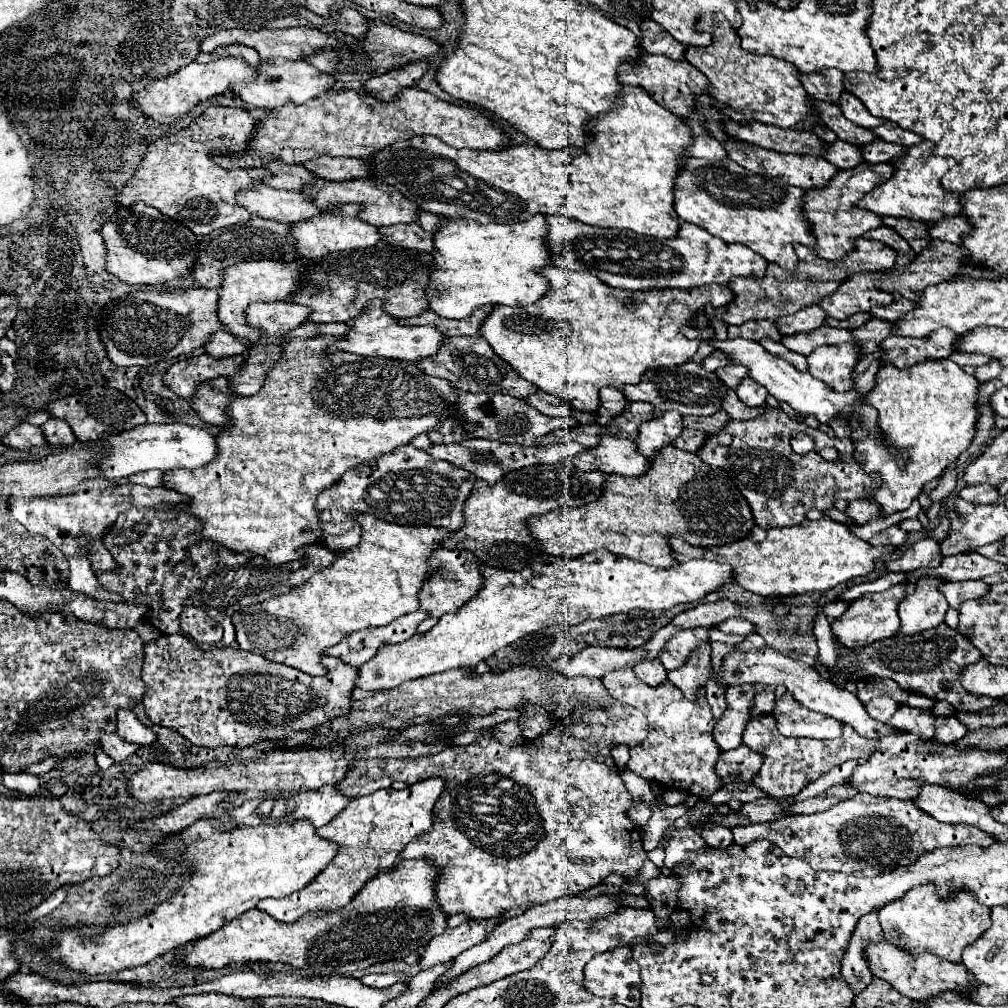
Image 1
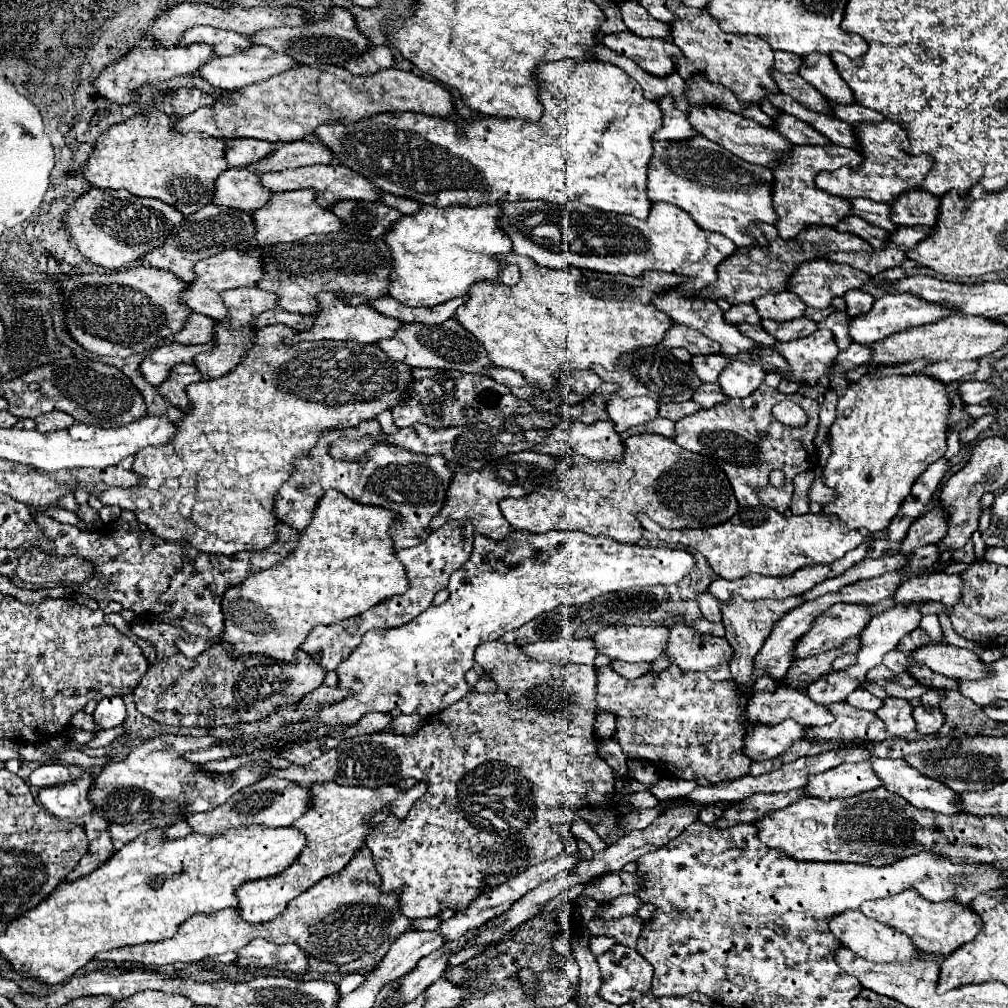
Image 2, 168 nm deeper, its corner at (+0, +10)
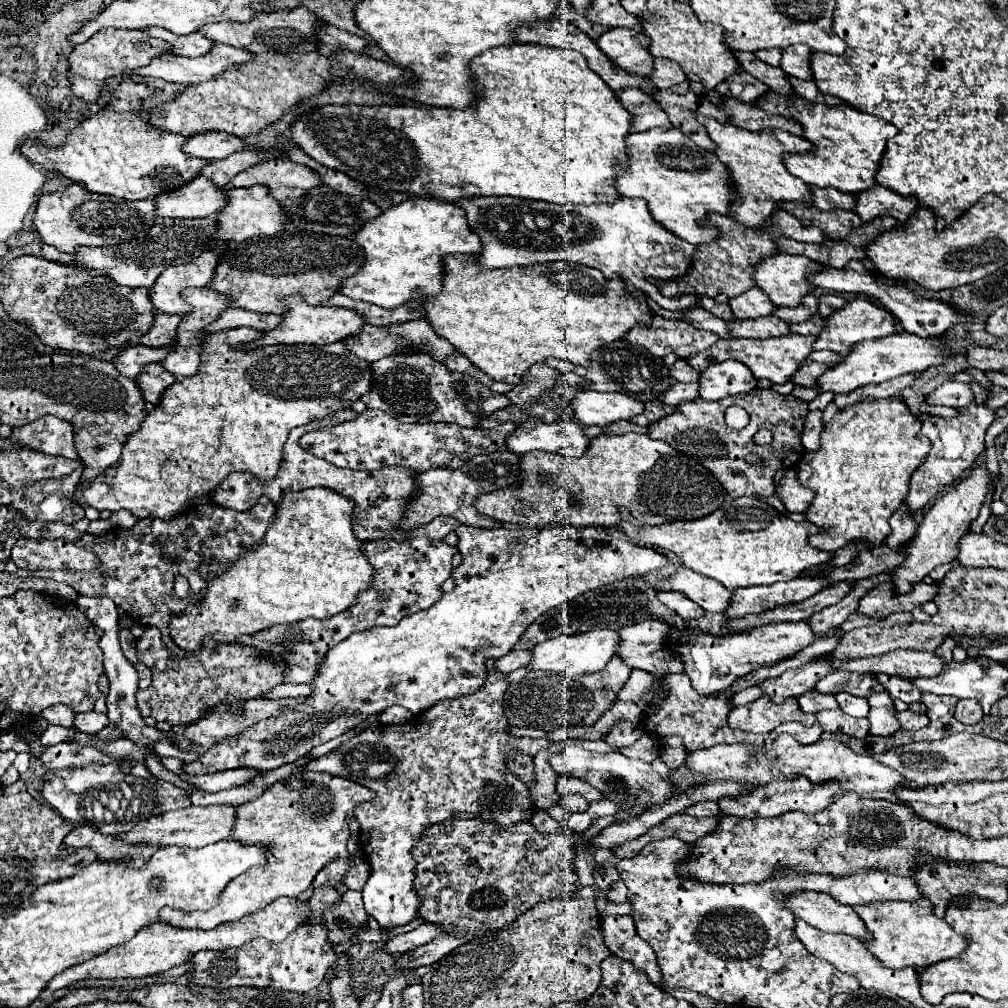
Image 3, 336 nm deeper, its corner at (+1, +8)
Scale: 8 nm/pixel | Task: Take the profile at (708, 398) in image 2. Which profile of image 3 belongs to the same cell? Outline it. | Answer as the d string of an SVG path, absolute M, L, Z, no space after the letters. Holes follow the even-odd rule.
M673 383L667 393L659 397L667 405L679 405L683 401L699 399L699 383Z

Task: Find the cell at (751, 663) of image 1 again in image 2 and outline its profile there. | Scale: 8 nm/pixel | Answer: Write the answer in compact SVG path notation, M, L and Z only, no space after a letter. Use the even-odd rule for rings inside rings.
M674 623L674 627L670 627L666 657L672 665L680 667L682 671L708 671L710 667L722 663L722 659L730 661L730 655L732 655L732 647L728 645L728 641L724 637L702 635L682 623Z

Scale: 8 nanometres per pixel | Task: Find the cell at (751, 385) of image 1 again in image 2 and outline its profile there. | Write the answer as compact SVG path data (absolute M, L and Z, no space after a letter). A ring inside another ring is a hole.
M730 361L720 377L718 385L726 397L748 397L756 387L762 385L766 371L758 365L748 365L742 361Z

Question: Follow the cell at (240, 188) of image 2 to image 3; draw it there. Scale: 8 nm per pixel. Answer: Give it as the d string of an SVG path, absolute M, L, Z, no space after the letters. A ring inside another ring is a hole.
M197 177L173 193L163 193L155 197L157 213L159 217L181 217L181 219L215 217L217 209L225 205L221 189L229 187L219 187L213 185L213 181L209 181L207 177Z

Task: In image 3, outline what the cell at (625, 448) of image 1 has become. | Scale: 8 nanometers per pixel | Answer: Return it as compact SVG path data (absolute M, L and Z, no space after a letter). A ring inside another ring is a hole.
M529 419L507 439L507 449L517 455L529 451L551 451L567 457L581 457L589 447L589 441L591 437L585 435L585 427L575 419L559 423L535 421L533 425Z

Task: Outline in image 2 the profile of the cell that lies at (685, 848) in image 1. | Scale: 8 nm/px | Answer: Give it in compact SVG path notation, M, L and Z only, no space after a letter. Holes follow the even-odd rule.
M649 790L631 794L630 802L636 809L648 809L655 807L660 803L660 801Z

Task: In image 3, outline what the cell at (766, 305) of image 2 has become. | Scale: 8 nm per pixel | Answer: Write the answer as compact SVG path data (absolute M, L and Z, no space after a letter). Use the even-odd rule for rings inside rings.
M757 287L749 289L741 297L729 299L729 305L737 319L759 319L773 315L777 309L777 305L773 305L773 301L769 301L769 297L765 297L765 293L761 293Z

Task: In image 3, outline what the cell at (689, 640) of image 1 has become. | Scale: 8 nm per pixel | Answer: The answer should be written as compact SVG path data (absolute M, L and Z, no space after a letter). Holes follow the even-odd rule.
M593 629L583 635L561 635L549 641L543 641L533 649L533 661L529 663L531 669L555 671L555 673L593 673L603 669L615 655L617 655L617 631L611 629Z

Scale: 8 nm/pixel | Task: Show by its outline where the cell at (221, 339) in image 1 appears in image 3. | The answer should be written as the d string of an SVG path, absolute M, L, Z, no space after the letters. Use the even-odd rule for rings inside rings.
M155 313L153 327L149 329L149 333L141 337L141 343L147 347L173 347L179 323L181 323L181 315Z

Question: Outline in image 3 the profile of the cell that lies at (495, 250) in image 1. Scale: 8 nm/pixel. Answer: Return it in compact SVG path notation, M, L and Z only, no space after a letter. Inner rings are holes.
M423 197L385 209L357 233L355 241L363 247L365 265L343 281L339 293L387 309L417 297L435 297L443 289L443 257L479 253L483 249L477 233L469 229L461 207Z

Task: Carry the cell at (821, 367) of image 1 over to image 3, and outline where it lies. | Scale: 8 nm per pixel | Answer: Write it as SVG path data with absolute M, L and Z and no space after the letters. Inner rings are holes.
M789 333L787 337L769 337L769 339L731 339L731 341L719 339L715 345L705 349L705 353L695 353L687 361L695 369L705 371L715 361L721 363L727 359L735 359L735 361L745 363L753 371L755 379L769 379L771 383L789 383L793 379L793 373L797 373L797 369L801 369L801 365L813 351L813 341L817 341L817 337L795 335L795 333Z

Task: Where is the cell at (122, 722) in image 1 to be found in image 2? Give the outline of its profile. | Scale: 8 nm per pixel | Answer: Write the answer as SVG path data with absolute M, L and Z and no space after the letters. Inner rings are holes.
M106 697L98 703L98 709L92 713L94 723L100 729L112 729L126 719L126 707L122 697Z

